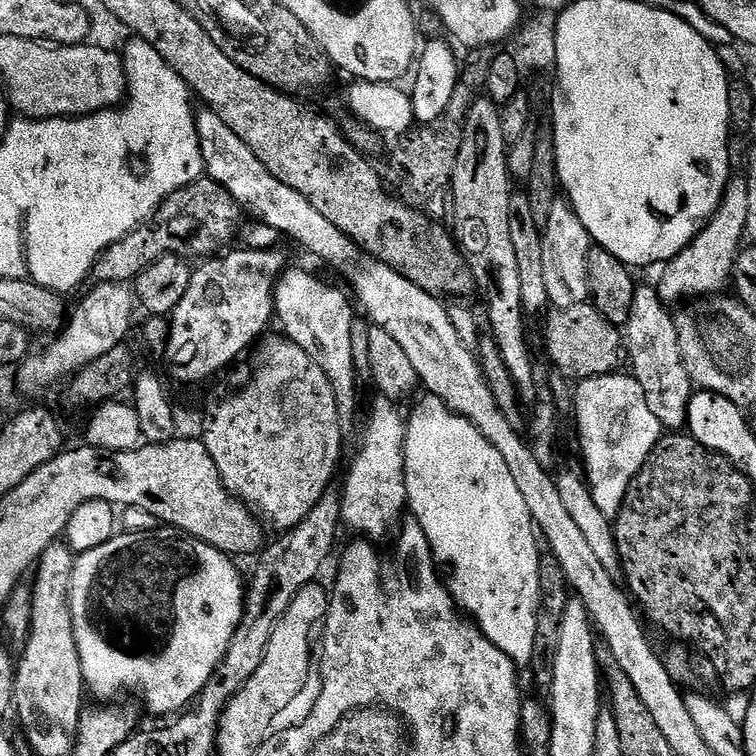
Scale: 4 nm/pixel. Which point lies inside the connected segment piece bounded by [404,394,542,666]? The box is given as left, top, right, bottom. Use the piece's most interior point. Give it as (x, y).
(478, 525)

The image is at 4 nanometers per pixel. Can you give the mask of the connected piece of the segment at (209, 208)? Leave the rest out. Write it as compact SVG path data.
M207 178L195 180L190 186L167 196L151 220L111 244L94 262L91 279L96 284L127 285L159 256L179 256L189 262L195 261L195 256L215 257L231 245L228 243L235 236L237 239L242 228L240 215L240 203L221 184Z

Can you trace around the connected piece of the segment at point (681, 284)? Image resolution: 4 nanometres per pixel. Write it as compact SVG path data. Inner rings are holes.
M744 178L736 179L729 179L722 202L716 213L709 218L708 223L696 233L695 238L673 260L663 265L661 272L664 273L660 276L658 291L665 304L676 306L681 302L707 298L719 293L723 289L720 287L727 280L729 283L733 279L736 257L740 255L742 245L746 240L750 214L748 181Z

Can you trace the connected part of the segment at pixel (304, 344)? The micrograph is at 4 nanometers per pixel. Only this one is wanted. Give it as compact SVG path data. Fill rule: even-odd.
M285 271L276 282L275 319L280 320L283 335L296 343L312 359L317 368L326 374L336 395L341 413L348 414L356 408L356 383L358 377L350 350L350 326L354 319L354 304L347 291L327 288L308 272Z

